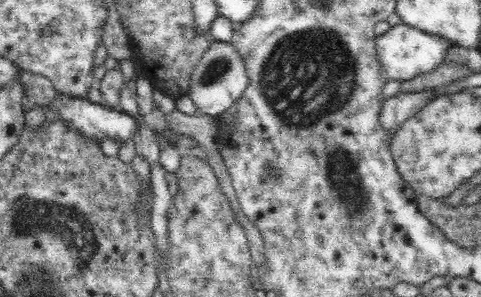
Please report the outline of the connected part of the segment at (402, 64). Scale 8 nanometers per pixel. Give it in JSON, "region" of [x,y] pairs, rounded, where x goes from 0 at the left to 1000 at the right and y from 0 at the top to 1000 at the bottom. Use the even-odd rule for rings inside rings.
{"region":[[[838,74],[815,88],[798,121],[786,128],[784,172],[794,192],[794,212],[798,212],[807,259],[844,273],[857,269],[863,256],[909,236],[919,209],[927,209],[940,155],[946,152],[950,148],[944,148],[944,138],[927,118],[886,104],[869,84]]]}

